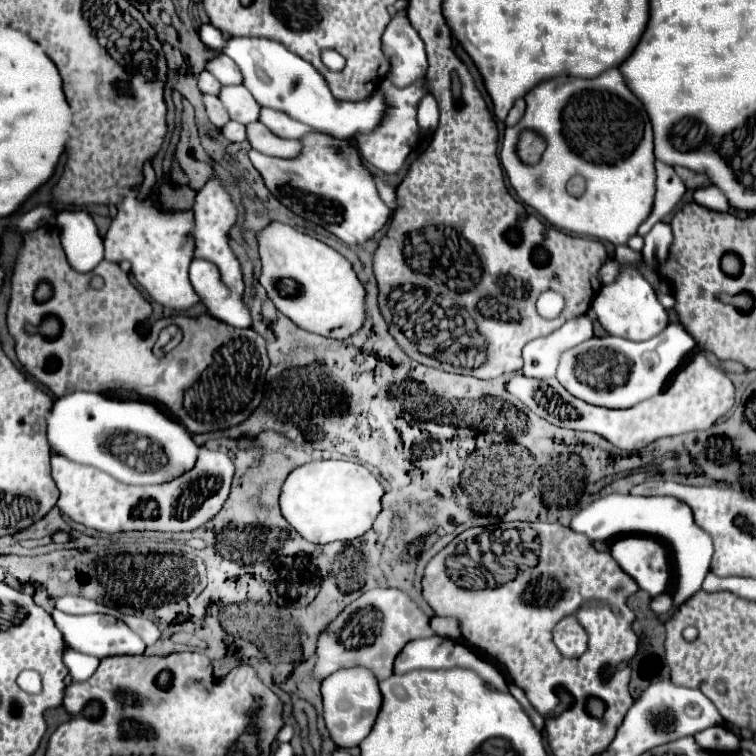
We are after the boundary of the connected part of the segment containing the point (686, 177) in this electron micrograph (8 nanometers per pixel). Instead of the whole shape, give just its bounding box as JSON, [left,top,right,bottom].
[674,166,712,190]

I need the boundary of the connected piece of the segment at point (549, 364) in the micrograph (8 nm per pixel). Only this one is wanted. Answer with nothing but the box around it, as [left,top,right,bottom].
[522,314,594,378]

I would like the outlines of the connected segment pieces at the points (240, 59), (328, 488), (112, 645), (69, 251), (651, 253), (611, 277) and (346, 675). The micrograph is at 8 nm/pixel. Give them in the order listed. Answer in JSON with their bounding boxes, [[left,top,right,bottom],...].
[[198,24,388,140],[278,460,382,544],[52,610,144,658],[62,224,104,272],[642,222,673,270],[600,258,622,284],[322,668,382,748]]

